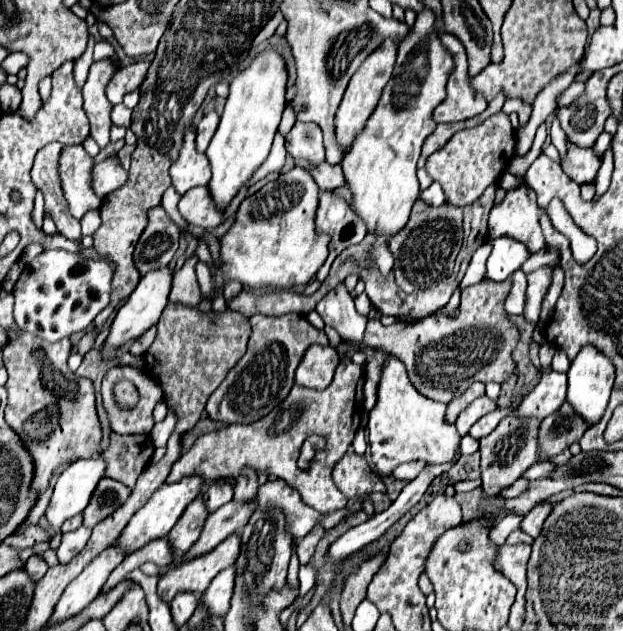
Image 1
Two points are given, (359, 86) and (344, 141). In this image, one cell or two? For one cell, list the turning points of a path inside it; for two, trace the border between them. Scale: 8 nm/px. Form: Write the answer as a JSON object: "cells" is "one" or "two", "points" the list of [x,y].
{"cells":"one","points":[[348,113]]}

